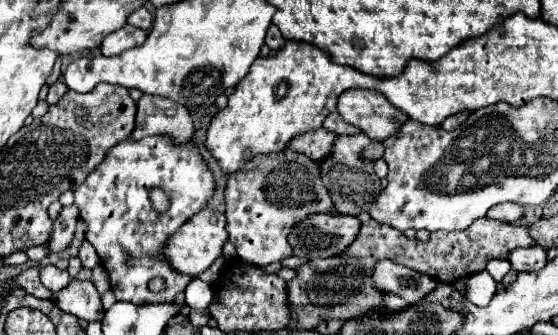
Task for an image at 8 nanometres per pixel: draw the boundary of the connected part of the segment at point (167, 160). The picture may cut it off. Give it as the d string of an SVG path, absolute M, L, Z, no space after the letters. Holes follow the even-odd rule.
M148 136L142 140L122 140L118 142L102 160L102 164L98 168L94 168L94 172L90 172L90 176L74 190L74 204L80 208L80 216L86 224L86 240L90 240L90 244L96 248L102 266L106 268L108 276L110 276L110 286L112 292L116 296L116 300L124 300L124 302L134 302L134 304L170 304L170 300L176 298L176 294L184 292L184 288L190 284L192 276L186 276L182 272L174 272L174 268L170 268L164 248L166 242L170 240L170 236L174 236L174 232L194 214L198 214L200 210L204 210L212 196L216 192L216 182L214 182L214 174L212 170L206 166L204 158L200 156L198 146L194 144L194 140L186 140L182 144L174 144L174 140L170 140L170 136ZM152 188L162 188L168 194L170 206L166 212L156 212L156 208L152 206L150 200L150 190ZM156 276L162 276L166 280L166 292L154 294L148 290L148 282Z

